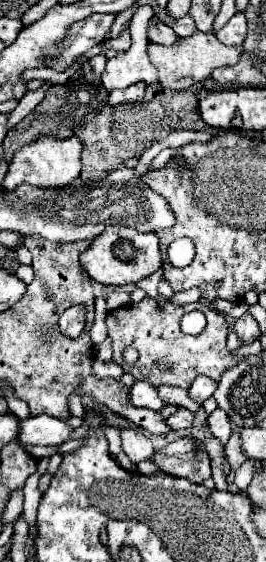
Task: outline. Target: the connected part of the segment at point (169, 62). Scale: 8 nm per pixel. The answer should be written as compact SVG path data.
M196 31L194 35L180 39L180 43L174 47L148 43L148 57L150 57L152 65L158 69L160 85L164 89L186 91L186 89L192 89L194 85L200 85L204 79L208 79L216 67L226 67L226 65L238 63L238 59L242 57L242 47L226 47L224 43L220 43L216 39L216 35Z

